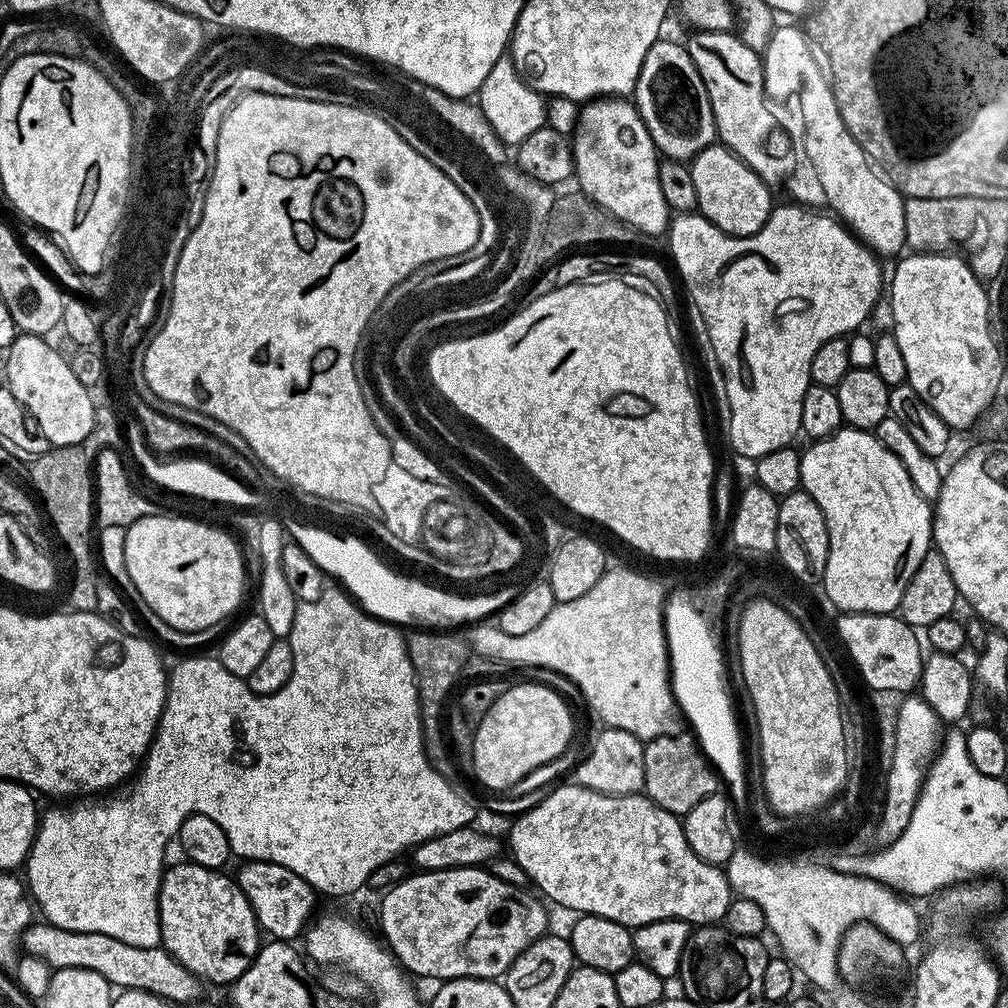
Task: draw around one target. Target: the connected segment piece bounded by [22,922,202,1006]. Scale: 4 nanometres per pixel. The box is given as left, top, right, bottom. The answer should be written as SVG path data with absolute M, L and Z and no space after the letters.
M33 922L24 931L22 948L27 955L38 957L52 970L58 968L94 970L94 974L102 974L102 978L106 978L106 982L116 990L133 988L153 992L163 1000L174 1004L176 1002L181 1006L199 1001L202 996L200 977L186 970L186 966L176 961L162 946L159 948L130 946L130 942L118 942L118 938L110 938L110 934L62 930L47 922Z

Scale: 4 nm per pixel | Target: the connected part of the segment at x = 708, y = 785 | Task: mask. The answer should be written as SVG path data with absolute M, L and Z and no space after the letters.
M695 735L659 736L644 744L644 792L662 810L683 818L702 798L717 795L718 772Z

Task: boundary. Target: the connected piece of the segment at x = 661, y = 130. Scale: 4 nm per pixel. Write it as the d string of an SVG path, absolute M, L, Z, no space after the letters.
M659 38L650 46L638 74L634 103L661 157L691 162L702 150L717 143L708 91L683 43Z

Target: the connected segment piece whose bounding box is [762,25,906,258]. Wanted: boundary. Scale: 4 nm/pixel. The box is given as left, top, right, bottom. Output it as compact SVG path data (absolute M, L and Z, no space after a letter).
M777 25L762 50L762 63L764 65L764 88L770 88L774 96L782 94L795 94L801 105L798 110L802 116L804 137L804 158L812 164L820 181L824 185L827 203L832 206L835 215L845 223L861 243L872 249L877 257L895 257L899 248L905 247L906 214L904 213L905 197L893 186L891 180L883 178L873 166L872 162L862 150L861 144L846 128L842 120L841 111L838 110L837 100L832 90L831 73L829 72L829 59L817 41L806 32L805 34L794 26Z

